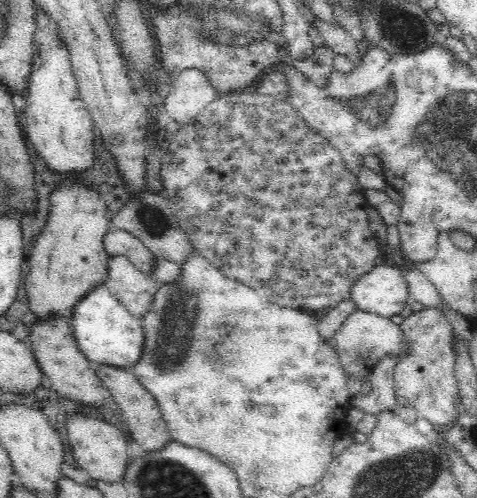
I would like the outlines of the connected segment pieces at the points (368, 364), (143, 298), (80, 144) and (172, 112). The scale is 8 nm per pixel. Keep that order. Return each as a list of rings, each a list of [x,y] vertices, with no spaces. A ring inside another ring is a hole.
[[[360,310],[352,312],[342,323],[342,326],[336,332],[334,338],[336,345],[334,347],[339,361],[347,375],[356,375],[365,382],[370,380],[370,374],[374,370],[373,366],[386,356],[401,357],[409,351],[409,344],[405,342],[405,336],[398,324],[395,324],[390,318],[383,318],[374,313],[366,313]]]
[[[123,255],[111,256],[108,260],[105,285],[119,304],[138,320],[146,312],[150,312],[154,295],[160,288],[160,282],[150,279],[147,274],[136,269]]]
[[[35,6],[34,46],[36,52],[24,96],[24,116],[30,142],[48,169],[69,175],[95,165],[94,126],[77,87],[69,60],[70,54],[62,42],[57,24],[50,15]]]
[[[186,68],[175,75],[175,81],[164,100],[164,109],[174,122],[182,125],[198,116],[218,96],[201,70]]]

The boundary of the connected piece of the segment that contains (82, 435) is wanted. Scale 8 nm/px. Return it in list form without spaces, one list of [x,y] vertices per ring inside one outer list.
[[[74,412],[65,420],[64,428],[68,434],[68,444],[72,448],[74,460],[80,468],[88,472],[89,478],[104,480],[104,482],[116,482],[123,478],[126,465],[130,460],[126,455],[128,442],[115,425]]]

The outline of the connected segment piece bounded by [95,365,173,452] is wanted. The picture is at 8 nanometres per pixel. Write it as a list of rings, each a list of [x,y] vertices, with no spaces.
[[[100,365],[96,375],[112,395],[113,401],[126,416],[130,438],[142,446],[144,452],[157,451],[172,442],[173,438],[167,430],[156,399],[144,388],[131,370],[110,365]]]

